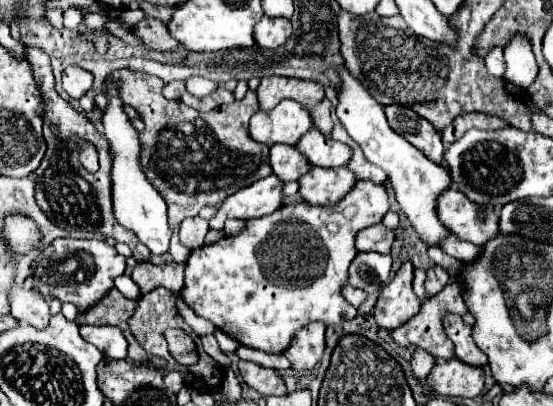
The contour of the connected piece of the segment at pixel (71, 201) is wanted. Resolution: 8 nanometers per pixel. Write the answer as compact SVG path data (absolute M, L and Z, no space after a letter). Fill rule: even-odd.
M27 47L27 59L31 61L31 65L35 69L35 79L39 81L39 91L43 93L43 99L45 99L43 133L47 137L47 153L43 157L43 165L39 165L39 169L35 171L35 175L37 175L37 185L35 185L37 205L43 209L43 213L57 227L67 229L67 231L103 233L105 237L113 237L115 241L127 243L137 261L147 261L149 249L135 237L135 233L131 233L129 229L123 229L113 217L111 179L109 179L109 165L112 165L112 159L107 140L97 131L95 123L91 123L83 113L73 109L63 97L59 97L59 93L55 91L55 79L51 73L49 57L39 49ZM69 133L81 135L83 139L91 141L97 147L97 153L99 153L99 171L97 173L87 173L79 165L77 149L69 141Z

